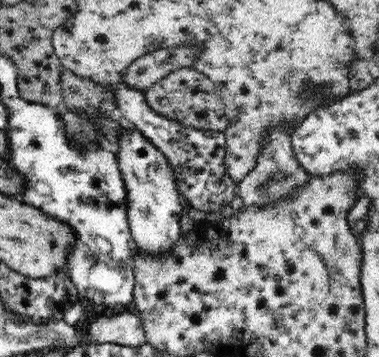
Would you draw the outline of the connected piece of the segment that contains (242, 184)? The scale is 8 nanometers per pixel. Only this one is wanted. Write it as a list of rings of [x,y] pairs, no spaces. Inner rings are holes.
[[[276,128],[267,133],[267,145],[263,147],[262,153],[259,153],[255,169],[247,173],[243,181],[239,181],[237,185],[243,204],[270,204],[279,197],[290,196],[299,185],[305,185],[306,181],[313,177],[313,175],[303,172],[303,169],[299,168],[296,163],[291,149],[291,133],[293,133],[293,129],[290,128]]]

